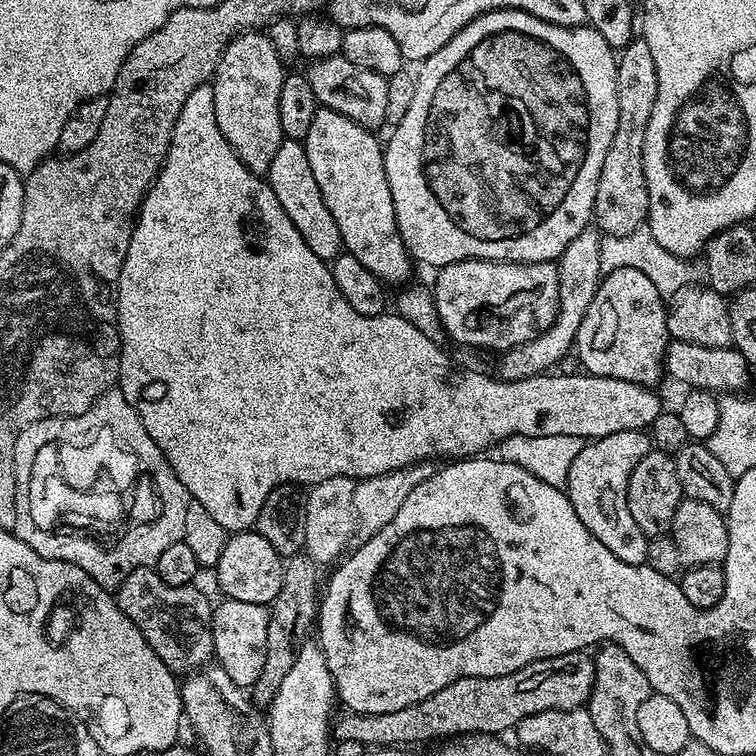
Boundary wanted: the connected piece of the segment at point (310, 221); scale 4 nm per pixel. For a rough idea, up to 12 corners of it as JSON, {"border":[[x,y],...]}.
{"border":[[284,139],[266,179],[302,242],[345,251],[301,141]]}

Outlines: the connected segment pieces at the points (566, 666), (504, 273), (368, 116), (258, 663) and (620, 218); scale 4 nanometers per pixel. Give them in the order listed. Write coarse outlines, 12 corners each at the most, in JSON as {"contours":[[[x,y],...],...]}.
{"contours":[[[542,658],[463,676],[390,714],[345,711],[337,741],[369,749],[504,734],[583,707],[595,659]],[[555,263],[435,273],[447,339],[516,348],[560,312]],[[342,54],[306,75],[319,107],[385,127],[388,77]],[[221,599],[214,660],[245,690],[266,666],[268,608]],[[650,46],[616,62],[618,130],[606,150],[592,219],[604,236],[648,218],[642,146],[658,98]]]}

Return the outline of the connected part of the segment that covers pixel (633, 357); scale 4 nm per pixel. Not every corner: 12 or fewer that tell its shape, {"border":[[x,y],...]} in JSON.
{"border":[[642,270],[601,279],[576,331],[589,376],[652,388],[668,308]]}

